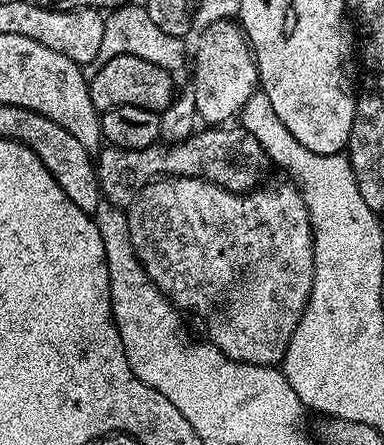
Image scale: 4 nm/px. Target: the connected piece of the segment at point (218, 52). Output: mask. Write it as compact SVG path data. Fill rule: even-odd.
M227 20L210 24L205 30L199 31L198 38L196 50L194 46L196 67L192 70L190 81L197 104L197 119L209 127L220 128L231 123L239 115L246 100L257 93L256 58L239 21Z

